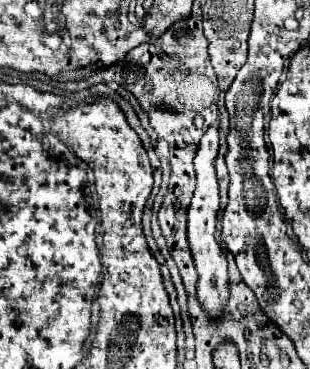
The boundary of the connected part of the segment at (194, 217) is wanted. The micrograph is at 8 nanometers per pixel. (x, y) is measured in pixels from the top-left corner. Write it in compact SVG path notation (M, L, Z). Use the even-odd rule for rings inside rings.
M219 122L211 124L209 130L203 134L197 154L193 158L193 166L195 166L195 176L197 176L197 184L195 184L195 192L187 210L187 228L189 228L189 244L191 244L191 254L199 272L199 282L197 282L197 296L201 306L211 314L217 316L227 300L229 300L229 292L227 292L227 260L225 260L225 252L219 248L217 240L215 240L215 220L217 220L217 212L221 208L221 200L219 200L219 184L217 184L217 174L215 174L215 158L219 152Z

